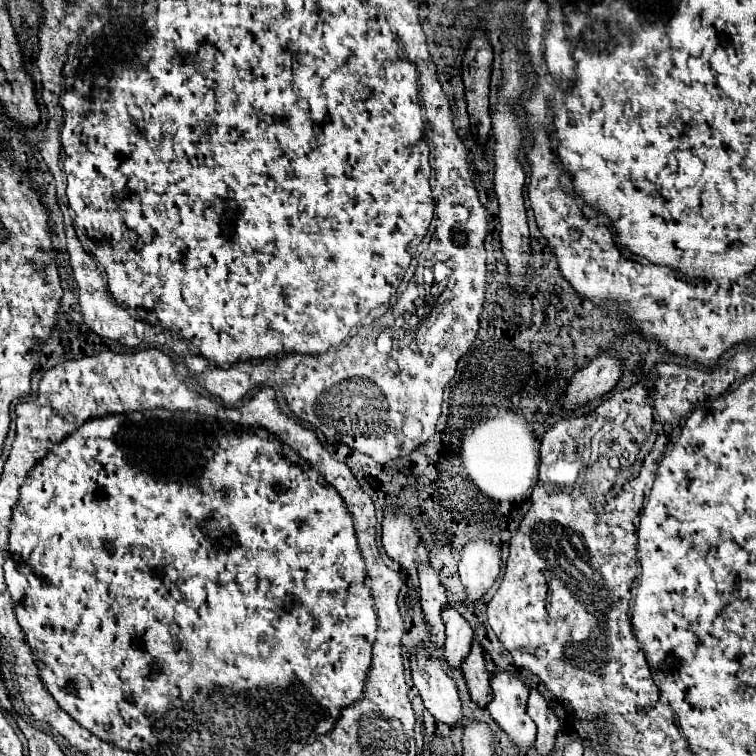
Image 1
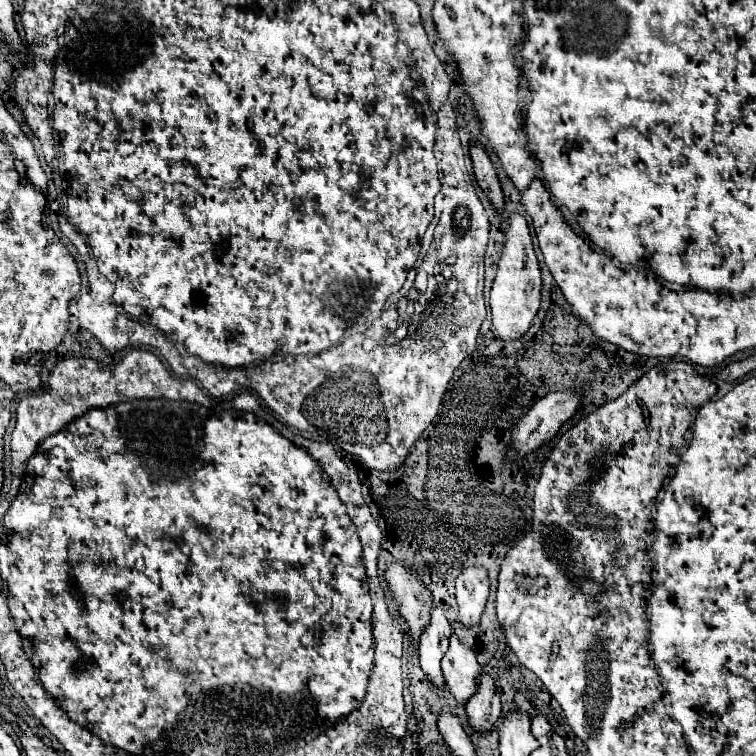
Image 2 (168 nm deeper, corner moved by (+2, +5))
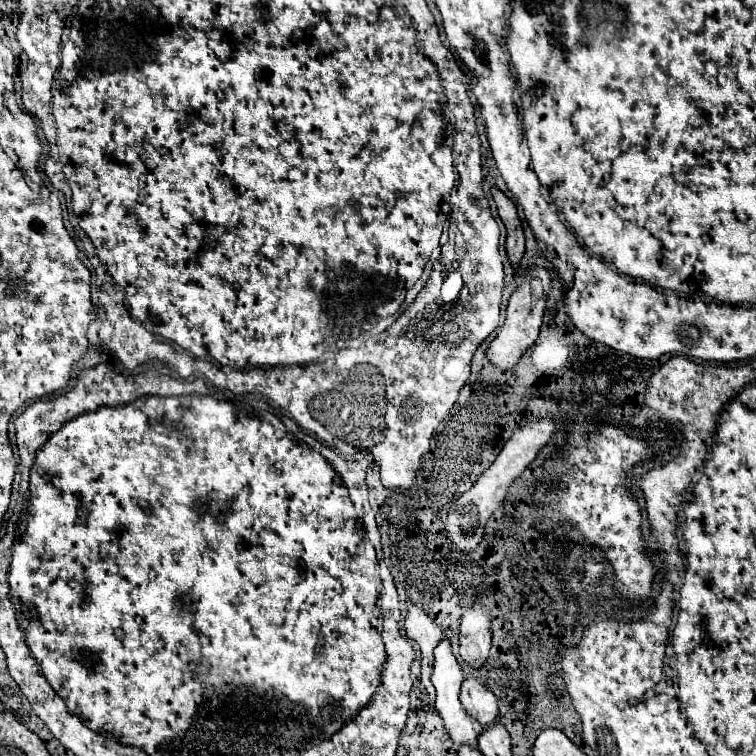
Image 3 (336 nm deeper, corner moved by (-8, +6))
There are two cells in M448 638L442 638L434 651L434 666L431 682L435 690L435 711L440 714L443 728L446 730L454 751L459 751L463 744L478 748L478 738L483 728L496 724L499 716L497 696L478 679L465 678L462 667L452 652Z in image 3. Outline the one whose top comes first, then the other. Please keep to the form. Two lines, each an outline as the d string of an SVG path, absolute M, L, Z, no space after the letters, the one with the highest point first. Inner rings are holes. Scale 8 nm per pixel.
M442 638L440 644L436 646L431 682L435 690L435 711L440 714L443 728L446 730L448 737L450 737L450 741L452 741L454 751L457 752L463 744L478 748L478 738L483 733L483 727L478 721L470 718L470 714L464 710L462 703L460 703L459 695L465 676L462 672L462 667L453 655L452 649L453 647L448 638Z
M465 678L460 690L460 703L470 718L478 721L483 728L496 724L499 716L497 696L478 679Z

